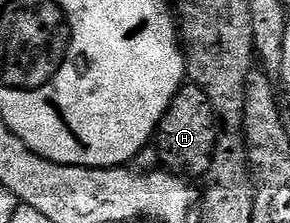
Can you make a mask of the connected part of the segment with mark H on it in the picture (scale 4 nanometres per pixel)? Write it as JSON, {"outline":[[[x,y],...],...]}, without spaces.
{"outline":[[[184,84],[171,100],[167,114],[159,120],[157,144],[162,168],[177,177],[206,178],[211,166],[211,156],[215,150],[216,132],[217,118],[215,108],[209,103],[209,95],[205,95],[205,91],[201,91],[201,87],[197,84]]]}

